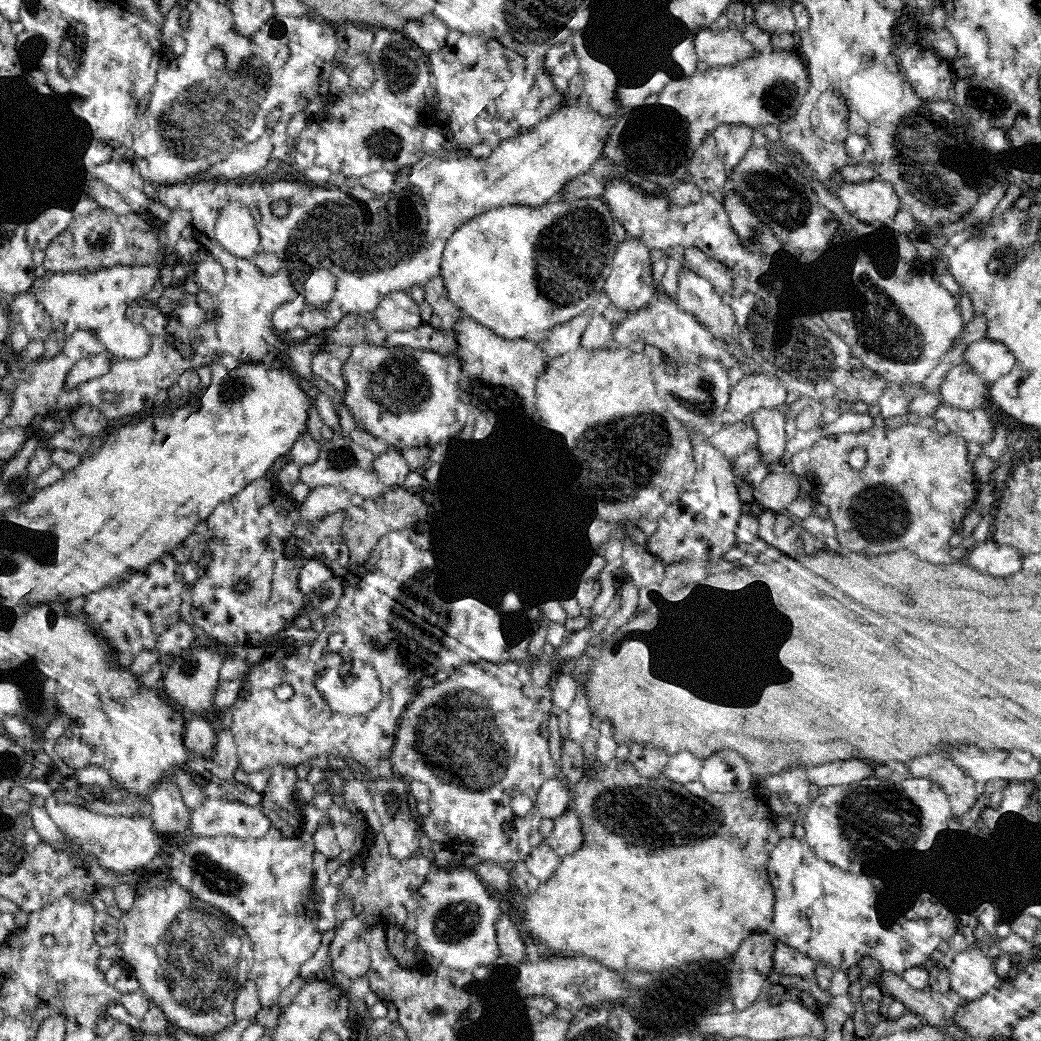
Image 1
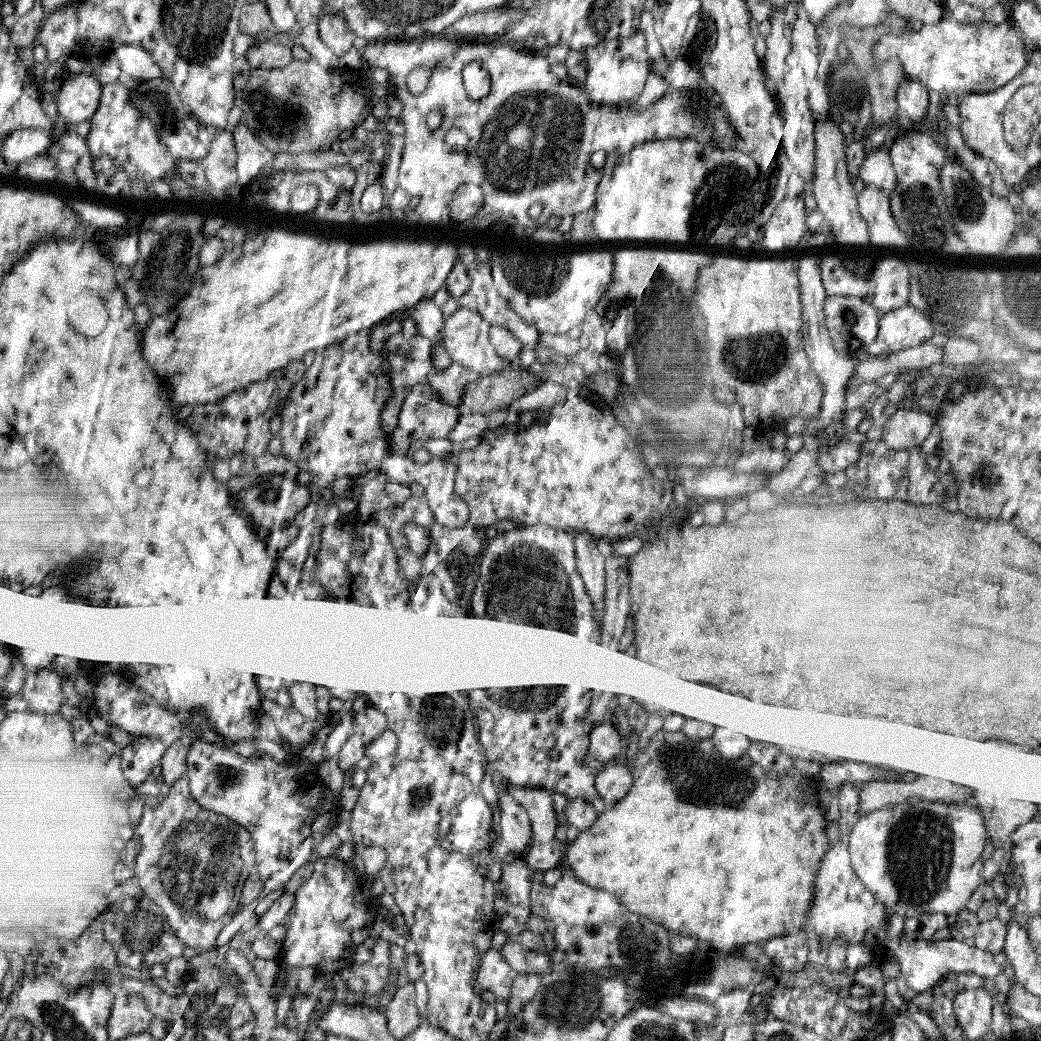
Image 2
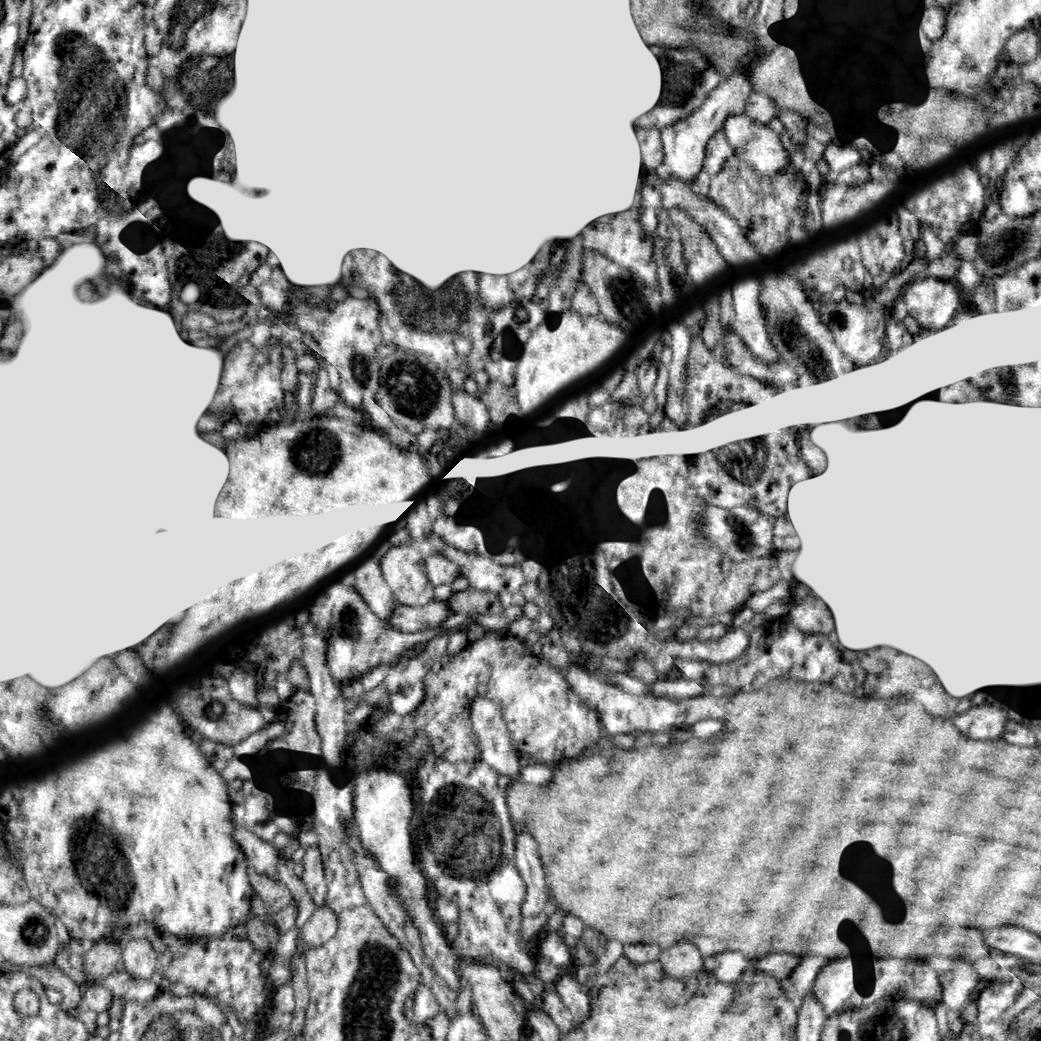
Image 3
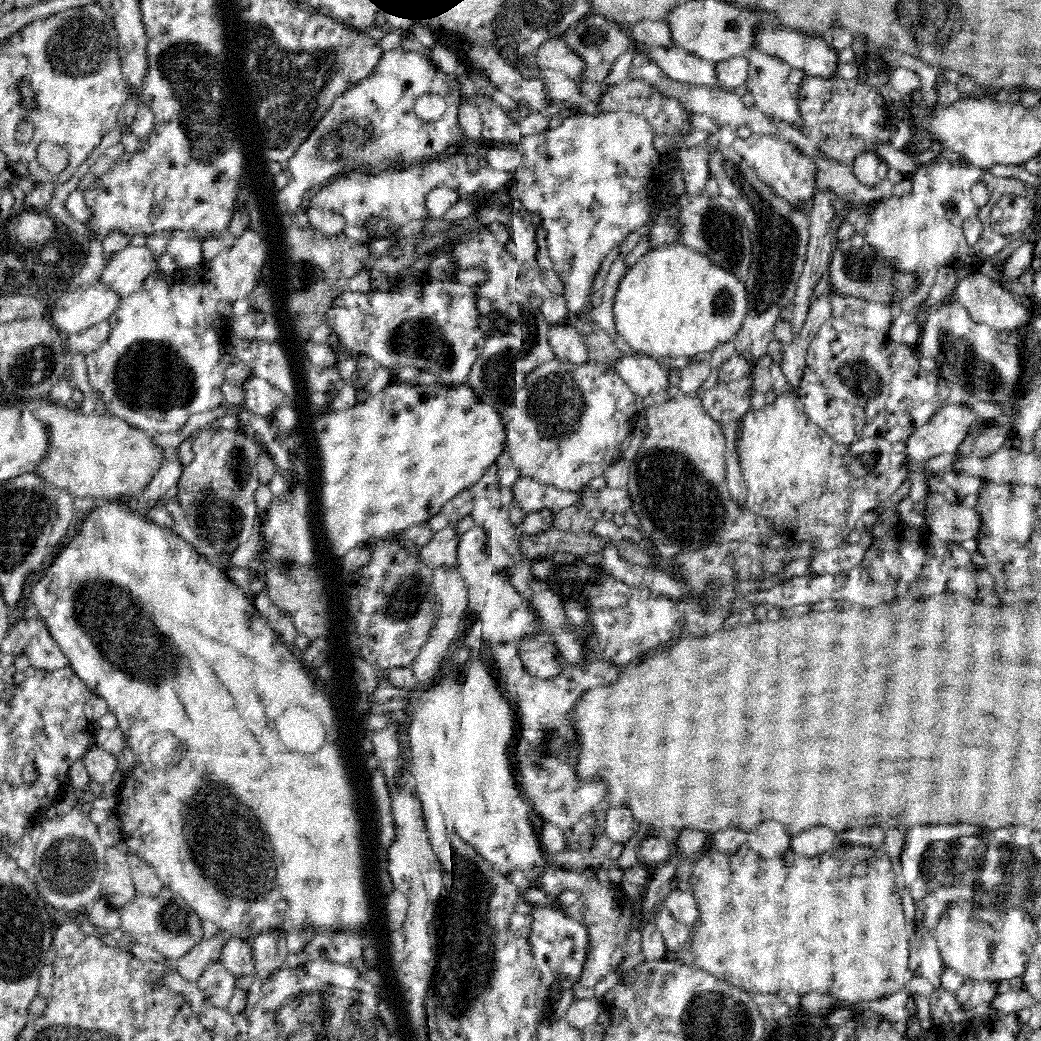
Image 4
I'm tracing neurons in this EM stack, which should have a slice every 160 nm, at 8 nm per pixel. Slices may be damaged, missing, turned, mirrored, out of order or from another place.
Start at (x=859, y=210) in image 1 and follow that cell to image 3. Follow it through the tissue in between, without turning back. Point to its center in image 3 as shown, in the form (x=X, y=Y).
(x=932, y=304)

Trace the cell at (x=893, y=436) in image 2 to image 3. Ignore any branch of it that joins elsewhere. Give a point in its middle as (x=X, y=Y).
(x=814, y=616)

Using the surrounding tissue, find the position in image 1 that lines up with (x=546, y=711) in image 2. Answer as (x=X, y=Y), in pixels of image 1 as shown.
(x=492, y=784)

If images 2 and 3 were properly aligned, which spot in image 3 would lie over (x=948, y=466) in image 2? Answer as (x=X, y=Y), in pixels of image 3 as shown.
(x=844, y=655)

